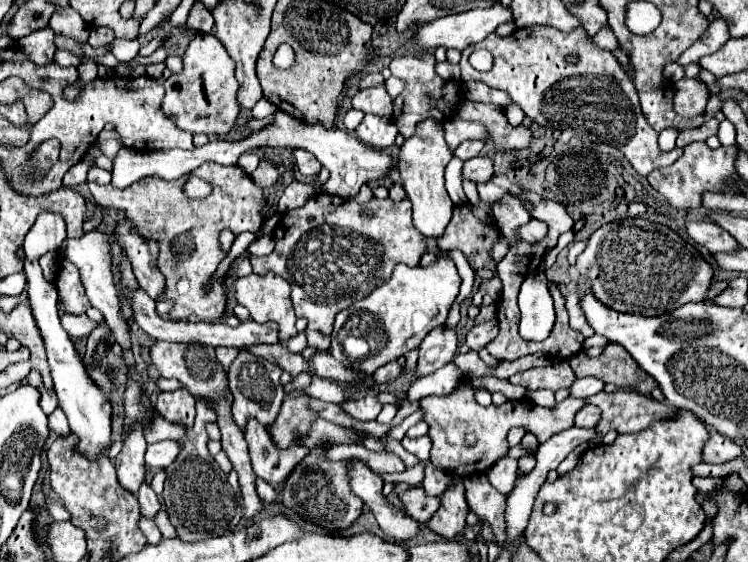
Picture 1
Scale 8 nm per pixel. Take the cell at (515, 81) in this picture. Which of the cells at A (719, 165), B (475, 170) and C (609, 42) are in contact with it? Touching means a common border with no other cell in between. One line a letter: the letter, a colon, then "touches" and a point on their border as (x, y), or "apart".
A: touches (667, 165)
B: apart
C: touches (597, 45)

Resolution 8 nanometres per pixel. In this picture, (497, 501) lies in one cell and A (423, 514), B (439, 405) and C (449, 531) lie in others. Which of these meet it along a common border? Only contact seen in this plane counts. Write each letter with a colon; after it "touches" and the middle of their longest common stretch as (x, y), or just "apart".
A: apart
B: touches (474, 473)
C: touches (464, 494)

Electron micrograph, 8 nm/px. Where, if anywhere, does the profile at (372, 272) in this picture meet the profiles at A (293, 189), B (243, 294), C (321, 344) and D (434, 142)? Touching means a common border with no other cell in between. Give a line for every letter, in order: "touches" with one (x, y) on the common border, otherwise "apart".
A: touches (298, 206)
B: touches (287, 282)
C: touches (319, 331)
D: touches (412, 219)

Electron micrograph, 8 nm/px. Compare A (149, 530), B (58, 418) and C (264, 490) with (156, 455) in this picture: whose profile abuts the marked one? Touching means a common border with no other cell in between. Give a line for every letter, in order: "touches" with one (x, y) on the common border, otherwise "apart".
A: apart
B: apart
C: apart

